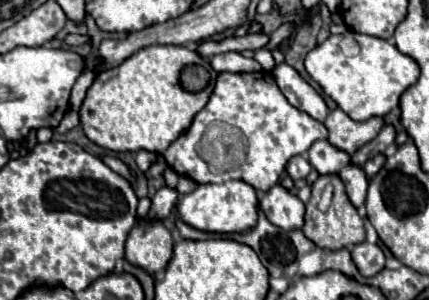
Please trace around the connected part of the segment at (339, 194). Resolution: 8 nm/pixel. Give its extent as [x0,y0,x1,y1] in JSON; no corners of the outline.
[302,175,366,249]

